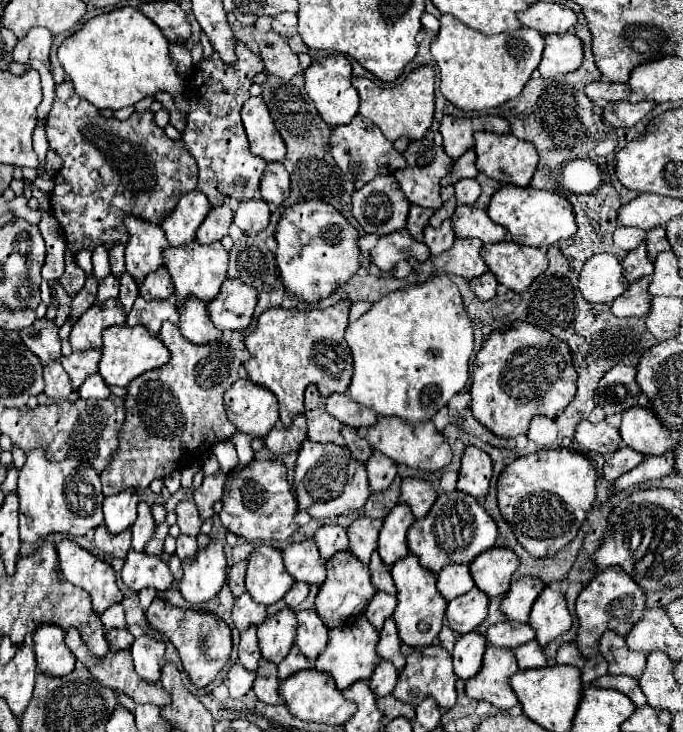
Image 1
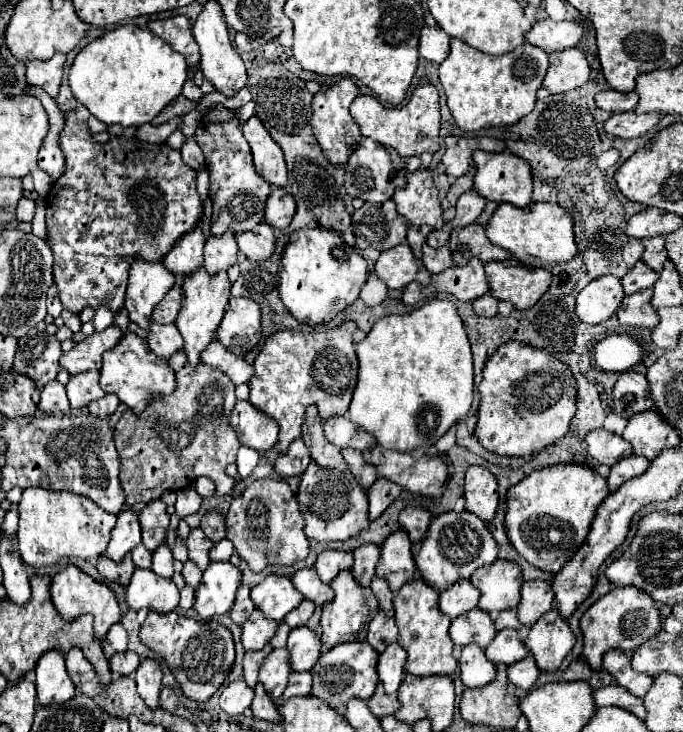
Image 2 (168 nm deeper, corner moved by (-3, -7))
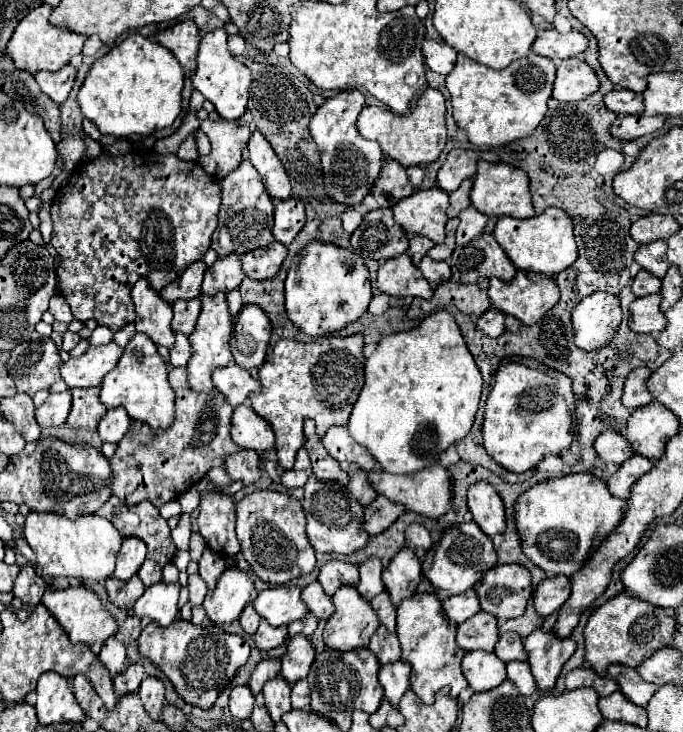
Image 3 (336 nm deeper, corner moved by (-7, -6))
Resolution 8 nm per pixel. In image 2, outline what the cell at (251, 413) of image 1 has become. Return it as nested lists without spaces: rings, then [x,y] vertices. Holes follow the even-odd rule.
[[[237,401],[235,409],[229,419],[231,427],[235,429],[241,445],[247,445],[255,451],[267,451],[275,447],[279,427],[273,419],[257,411],[247,401]]]

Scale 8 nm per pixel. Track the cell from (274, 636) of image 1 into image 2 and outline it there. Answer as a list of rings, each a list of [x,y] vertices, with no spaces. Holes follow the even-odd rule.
[[[273,649],[273,653],[265,659],[259,681],[263,683],[265,691],[271,695],[273,703],[281,701],[281,695],[287,687],[287,677],[291,673],[291,667],[287,667],[287,651],[285,649]]]

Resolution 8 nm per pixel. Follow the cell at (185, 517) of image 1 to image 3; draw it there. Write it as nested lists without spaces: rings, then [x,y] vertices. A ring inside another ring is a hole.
[[[205,546],[201,560],[199,560],[199,574],[207,582],[209,588],[215,588],[215,582],[223,570],[225,570],[223,554],[213,554],[213,550],[209,550],[209,546]]]

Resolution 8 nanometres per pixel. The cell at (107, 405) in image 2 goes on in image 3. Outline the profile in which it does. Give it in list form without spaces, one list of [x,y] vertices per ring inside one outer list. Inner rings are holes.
[[[119,406],[119,410],[109,410],[99,420],[99,436],[103,442],[119,442],[129,428],[129,414]]]

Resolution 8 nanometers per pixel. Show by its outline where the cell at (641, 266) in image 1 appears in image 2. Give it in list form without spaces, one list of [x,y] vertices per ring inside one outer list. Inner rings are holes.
[[[641,261],[635,263],[635,267],[623,277],[623,291],[625,295],[631,295],[631,293],[637,293],[641,289],[647,289],[647,287],[653,287],[655,281],[657,281],[659,273],[651,271],[647,265],[643,265]]]

